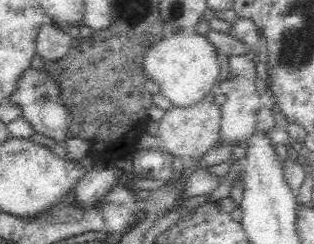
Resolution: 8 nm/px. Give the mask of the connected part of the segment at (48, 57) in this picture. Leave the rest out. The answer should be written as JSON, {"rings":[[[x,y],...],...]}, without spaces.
{"rings":[[[47,21],[37,35],[36,54],[42,60],[55,62],[63,56],[71,53],[75,43],[68,33],[65,33],[59,27],[55,27],[50,21]]]}

